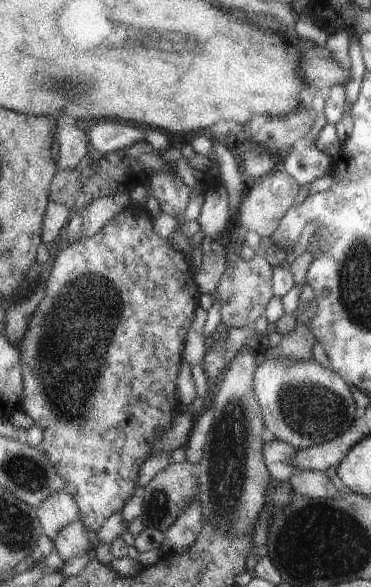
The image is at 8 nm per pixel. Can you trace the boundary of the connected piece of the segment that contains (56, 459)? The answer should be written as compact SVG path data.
M127 204L119 214L115 214L111 220L93 236L87 236L83 240L76 240L69 244L65 250L56 252L51 257L50 272L44 284L44 296L33 314L29 318L27 329L17 342L21 358L22 392L19 409L33 421L33 425L43 431L43 440L39 449L47 462L55 468L57 476L63 478L65 486L61 491L67 494L76 504L79 510L79 521L92 535L95 534L103 522L113 514L120 512L123 504L133 494L138 472L145 460L152 454L153 442L167 432L171 422L175 420L173 414L177 412L176 373L182 358L182 350L185 338L189 331L193 314L199 305L199 292L195 288L193 270L190 261L185 256L169 246L167 240L159 238L153 232L152 218L147 216L146 208L137 208Z

